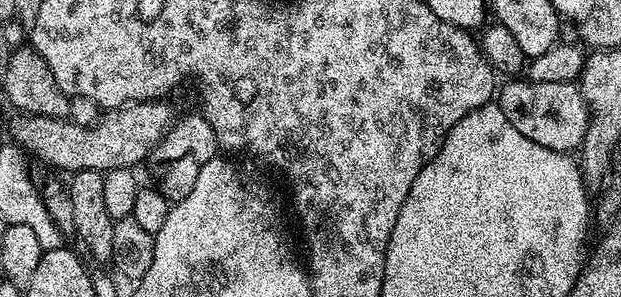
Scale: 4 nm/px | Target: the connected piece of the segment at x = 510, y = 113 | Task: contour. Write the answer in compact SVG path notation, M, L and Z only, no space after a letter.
M520 80L505 81L508 83L505 86L503 83L498 90L498 104L506 120L510 120L510 124L514 124L514 128L518 128L526 140L534 140L534 144L542 144L542 148L579 151L588 131L590 117L579 85L571 82L516 81Z

